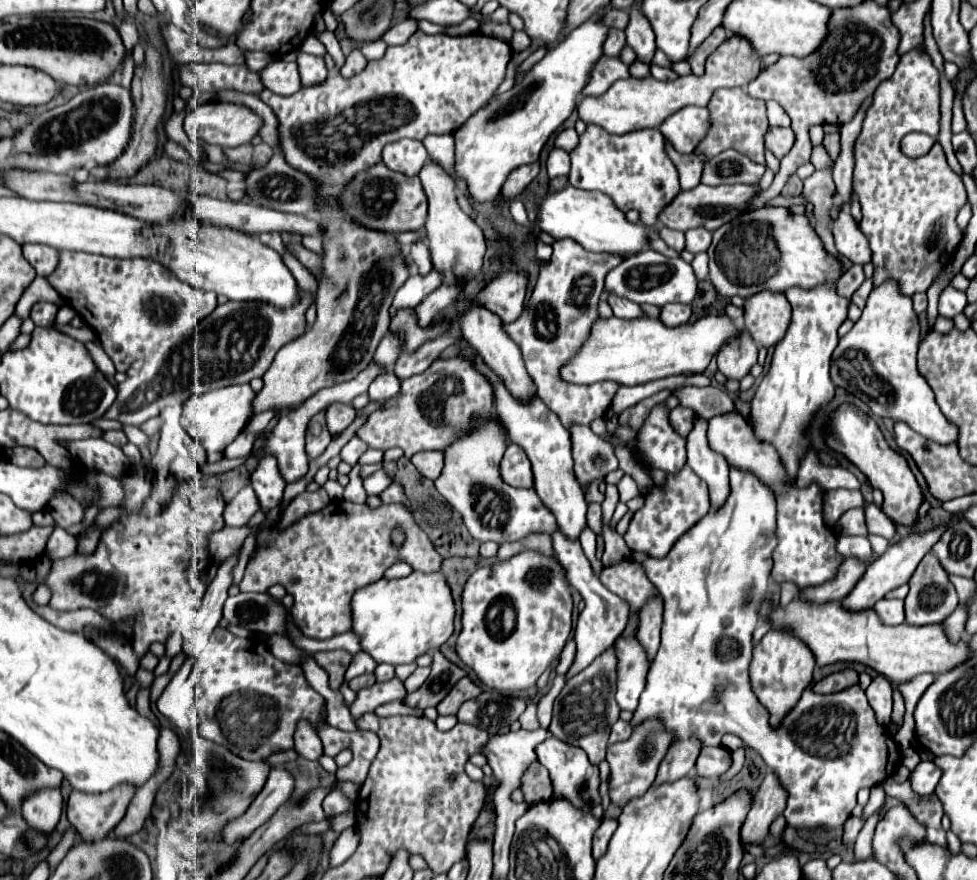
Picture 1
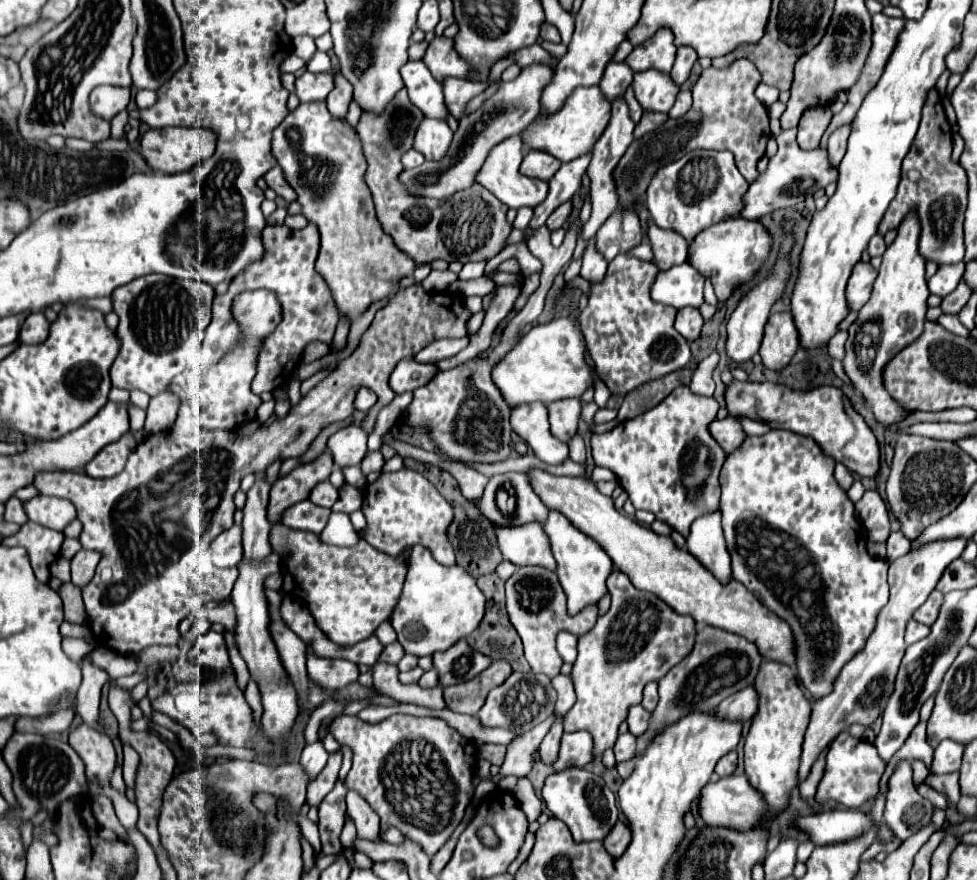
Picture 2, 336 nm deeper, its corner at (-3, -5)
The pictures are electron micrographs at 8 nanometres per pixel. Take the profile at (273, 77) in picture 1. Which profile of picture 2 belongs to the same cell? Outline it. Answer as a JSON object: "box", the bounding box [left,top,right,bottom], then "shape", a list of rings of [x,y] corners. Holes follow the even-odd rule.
{"box":[295,72,335,102],"shape":[[[305,72],[295,80],[295,94],[301,102],[313,102],[313,100],[325,100],[327,94],[335,88],[333,76],[329,72]]]}

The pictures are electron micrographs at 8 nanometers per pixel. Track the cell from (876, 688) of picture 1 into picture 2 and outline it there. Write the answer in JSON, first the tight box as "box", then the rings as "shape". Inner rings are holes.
{"box":[883,760,933,842],"shape":[[[907,760],[897,764],[895,772],[889,778],[887,804],[883,812],[883,822],[901,842],[929,824],[933,812],[933,804],[917,794],[911,782],[911,774],[913,770]]]}

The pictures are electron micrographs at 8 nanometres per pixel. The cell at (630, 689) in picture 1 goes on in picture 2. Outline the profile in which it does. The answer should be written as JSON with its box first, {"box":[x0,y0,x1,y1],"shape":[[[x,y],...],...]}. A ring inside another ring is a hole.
{"box":[627,706,649,736],"shape":[[[631,706],[631,712],[627,716],[627,724],[629,724],[629,732],[633,736],[641,736],[647,732],[649,726],[649,712],[643,706]]]}

